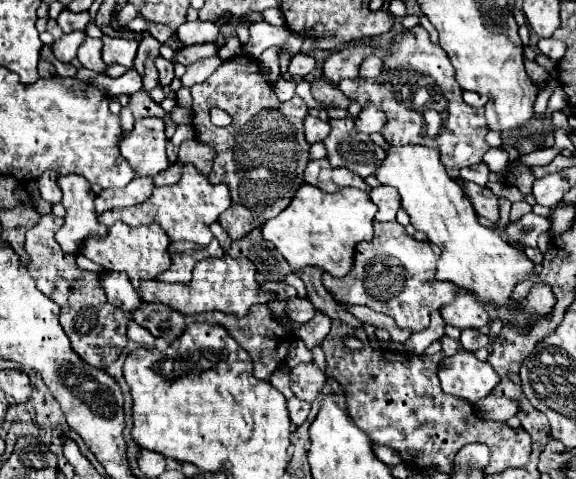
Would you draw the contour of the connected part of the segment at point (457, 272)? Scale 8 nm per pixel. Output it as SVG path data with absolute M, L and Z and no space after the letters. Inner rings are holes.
M406 145L390 147L386 153L388 159L384 159L382 167L376 171L376 177L380 183L396 187L402 197L402 209L410 215L412 227L424 231L430 241L442 249L436 265L436 277L440 281L450 281L460 289L466 289L484 305L494 305L496 317L504 325L518 329L520 335L526 335L536 319L548 317L552 313L556 295L552 293L550 285L538 279L534 273L534 263L524 255L524 251L510 247L500 239L498 231L486 229L478 223L474 207L464 197L462 187L446 175L436 149ZM522 281L532 283L530 293L516 307L512 307L512 291Z

